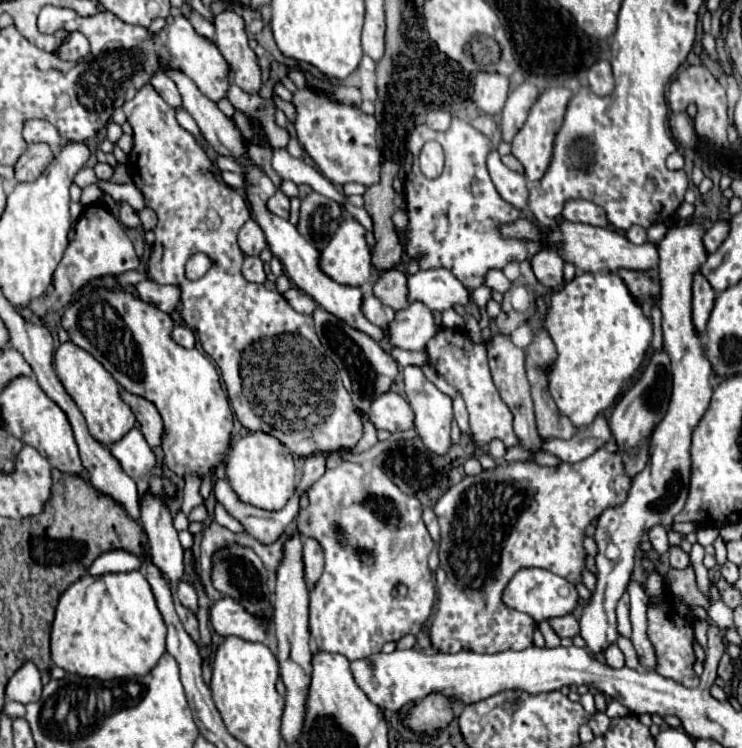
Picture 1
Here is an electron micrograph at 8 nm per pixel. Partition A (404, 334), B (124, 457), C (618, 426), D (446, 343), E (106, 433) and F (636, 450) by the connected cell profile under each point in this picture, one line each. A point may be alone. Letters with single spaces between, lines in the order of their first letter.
A
B
C F
D
E

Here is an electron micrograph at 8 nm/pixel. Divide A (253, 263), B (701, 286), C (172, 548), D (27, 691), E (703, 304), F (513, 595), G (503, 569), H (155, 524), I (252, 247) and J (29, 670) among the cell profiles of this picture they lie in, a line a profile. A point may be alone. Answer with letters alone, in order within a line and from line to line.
A
B E
C H
D J
F
G
I

